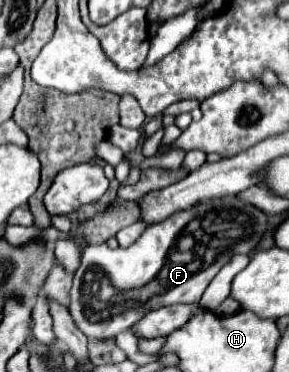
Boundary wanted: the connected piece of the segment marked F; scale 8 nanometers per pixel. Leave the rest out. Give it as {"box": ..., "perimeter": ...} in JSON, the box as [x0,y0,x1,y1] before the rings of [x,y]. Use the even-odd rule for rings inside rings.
{"box":[69,197,267,339],"perimeter":[[[219,197],[193,205],[187,211],[177,211],[165,221],[151,225],[143,231],[143,235],[127,249],[117,247],[109,249],[103,245],[91,245],[81,255],[81,265],[75,271],[69,313],[89,339],[109,339],[121,331],[129,331],[135,321],[141,321],[151,309],[161,309],[165,305],[175,303],[199,303],[203,291],[213,281],[223,265],[231,261],[233,255],[243,253],[249,255],[257,249],[259,241],[267,231],[267,213],[257,209],[251,203],[241,201],[239,197]]]}

